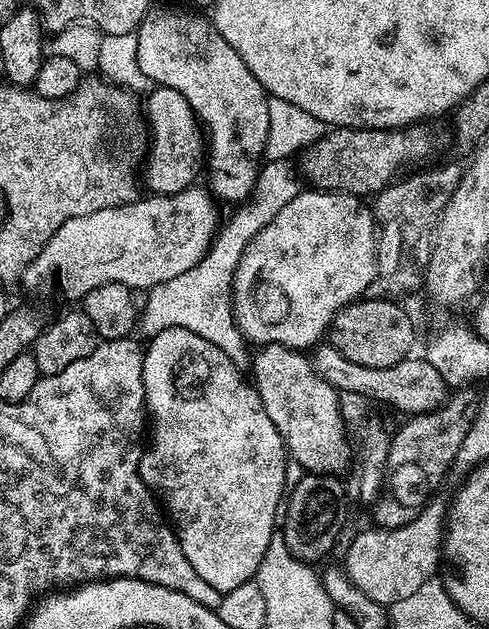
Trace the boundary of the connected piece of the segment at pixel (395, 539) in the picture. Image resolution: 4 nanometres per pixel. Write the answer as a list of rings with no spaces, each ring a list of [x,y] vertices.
[[[429,499],[424,509],[410,522],[397,528],[365,527],[343,553],[343,567],[348,577],[374,602],[391,606],[402,598],[407,598],[428,580],[437,575],[442,564],[444,547],[444,526],[448,514],[445,501]]]

